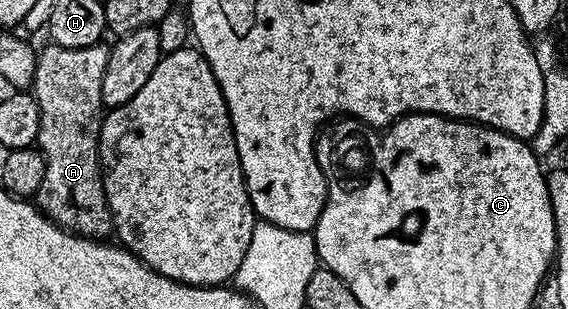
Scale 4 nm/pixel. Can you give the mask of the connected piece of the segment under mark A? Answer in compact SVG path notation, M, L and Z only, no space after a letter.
M53 42L47 45L43 52L37 53L32 85L32 95L40 110L40 130L36 147L42 153L46 163L44 182L40 182L36 207L38 211L64 229L80 236L88 236L92 240L105 241L109 237L106 235L114 232L114 221L110 215L106 187L102 184L104 164L98 159L98 139L102 133L104 119L102 87L110 48L102 42L83 48L65 48Z

